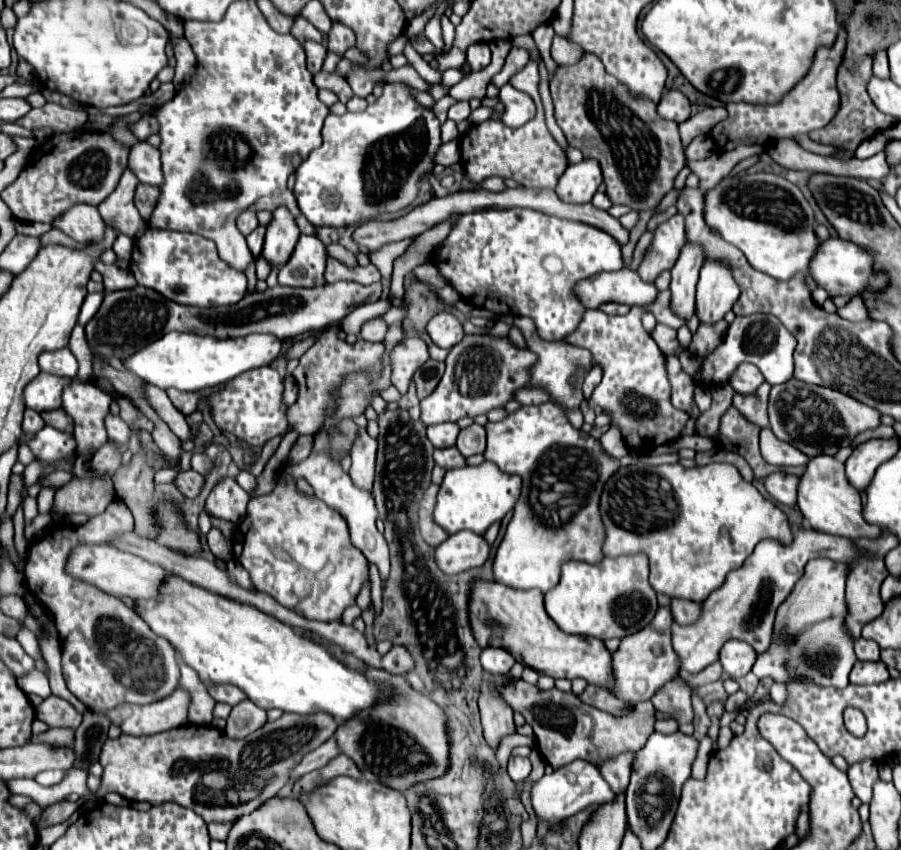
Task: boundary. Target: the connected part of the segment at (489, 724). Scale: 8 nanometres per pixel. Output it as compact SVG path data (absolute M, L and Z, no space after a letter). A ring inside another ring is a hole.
M484 674L482 694L480 694L480 700L478 700L484 738L486 738L486 742L492 750L498 750L500 740L504 736L516 732L510 708L506 708L506 704L502 704L502 700L498 700L498 696L494 696L494 692L490 692L492 684L502 684L502 680L504 680L502 676Z

